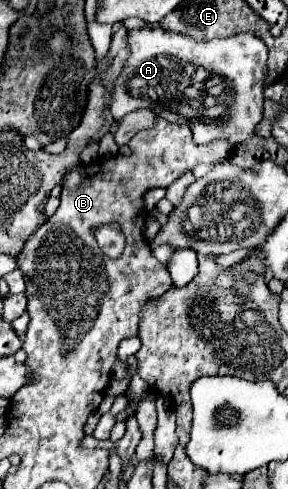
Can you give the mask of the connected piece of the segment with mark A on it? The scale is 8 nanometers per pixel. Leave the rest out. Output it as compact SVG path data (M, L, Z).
M141 28L129 30L127 44L131 48L131 56L127 58L121 76L113 84L111 114L115 120L139 108L151 108L157 116L171 124L187 122L195 144L225 140L231 148L237 148L255 136L255 128L263 118L263 92L267 80L267 46L261 38L253 34L237 34L223 40L199 42L191 36L161 28Z

